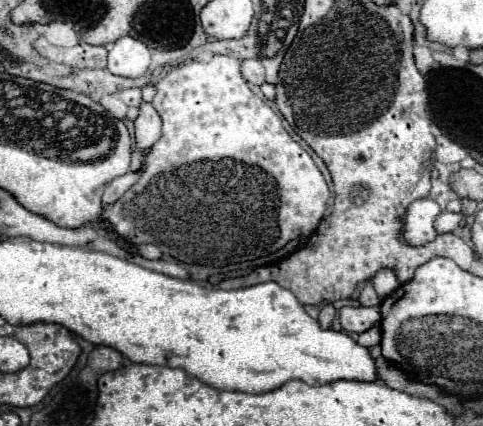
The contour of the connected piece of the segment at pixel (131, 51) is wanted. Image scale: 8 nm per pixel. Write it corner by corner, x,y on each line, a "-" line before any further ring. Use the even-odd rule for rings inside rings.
122,37
114,41
108,51
108,71
112,75
140,77
148,71
148,65
150,49
134,37

